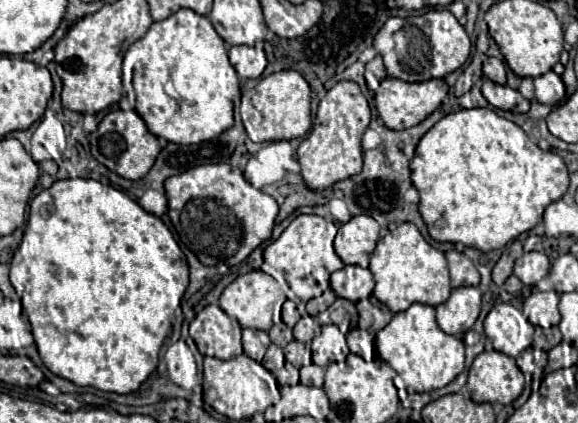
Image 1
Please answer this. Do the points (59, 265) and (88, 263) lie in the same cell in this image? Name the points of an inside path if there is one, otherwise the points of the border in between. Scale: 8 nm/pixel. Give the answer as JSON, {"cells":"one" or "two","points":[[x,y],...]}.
{"cells":"one","points":[[73,262]]}

